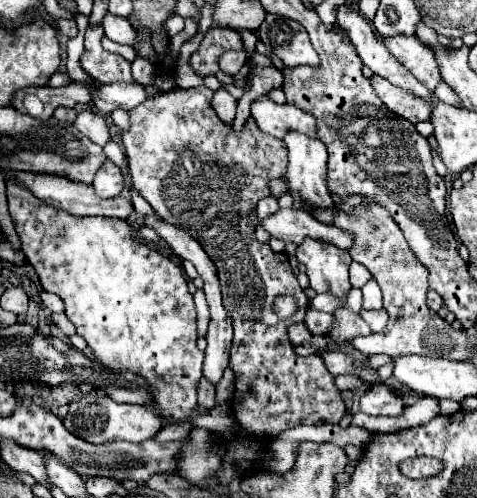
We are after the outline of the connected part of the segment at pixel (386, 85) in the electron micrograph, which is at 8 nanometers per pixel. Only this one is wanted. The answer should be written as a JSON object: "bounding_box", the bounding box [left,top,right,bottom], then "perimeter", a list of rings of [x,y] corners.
{"bounding_box":[370,75,430,123],"perimeter":[[[374,75],[370,81],[372,81],[372,87],[374,87],[376,95],[382,99],[382,103],[392,113],[408,119],[410,123],[430,119],[430,105],[426,105],[426,101],[422,101],[420,97],[414,97],[414,95],[398,89],[396,85],[392,85],[390,81],[386,81],[378,75]]]}

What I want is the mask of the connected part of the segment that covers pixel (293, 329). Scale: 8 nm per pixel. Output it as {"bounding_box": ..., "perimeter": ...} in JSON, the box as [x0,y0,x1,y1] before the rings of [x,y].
{"bounding_box":[288,323,314,345],"perimeter":[[[294,323],[288,327],[288,335],[290,335],[290,341],[294,345],[302,345],[306,341],[310,341],[314,335],[310,333],[310,329],[306,327],[306,323]]]}

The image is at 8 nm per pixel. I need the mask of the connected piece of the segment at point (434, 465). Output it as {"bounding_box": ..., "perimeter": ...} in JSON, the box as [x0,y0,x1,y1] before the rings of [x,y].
{"bounding_box":[402,457,442,479],"perimeter":[[[416,457],[402,463],[402,473],[410,479],[428,479],[442,471],[442,461],[436,457]]]}

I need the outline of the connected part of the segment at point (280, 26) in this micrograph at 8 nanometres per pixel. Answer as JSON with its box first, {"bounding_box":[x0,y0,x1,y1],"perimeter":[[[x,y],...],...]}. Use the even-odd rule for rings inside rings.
{"bounding_box":[258,15,320,69],"perimeter":[[[266,15],[258,29],[258,37],[264,41],[266,49],[276,53],[290,69],[298,65],[320,65],[320,57],[314,51],[306,29],[290,17]]]}

